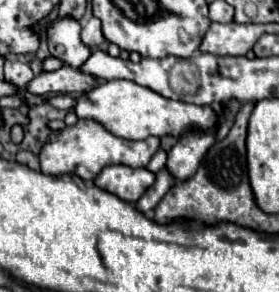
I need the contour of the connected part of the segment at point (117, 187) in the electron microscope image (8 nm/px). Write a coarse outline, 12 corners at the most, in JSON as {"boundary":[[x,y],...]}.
{"boundary":[[105,166],[95,186],[135,204],[155,182],[147,168]]}

